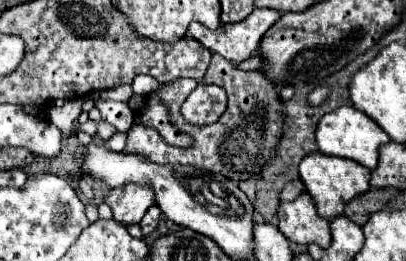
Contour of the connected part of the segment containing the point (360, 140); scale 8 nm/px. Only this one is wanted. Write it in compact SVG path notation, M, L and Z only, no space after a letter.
M342 106L330 114L324 114L318 130L316 130L316 140L320 146L322 154L338 156L338 158L348 158L354 162L360 162L362 166L374 170L378 166L378 148L386 142L390 142L390 136L364 112L360 112L354 106Z

